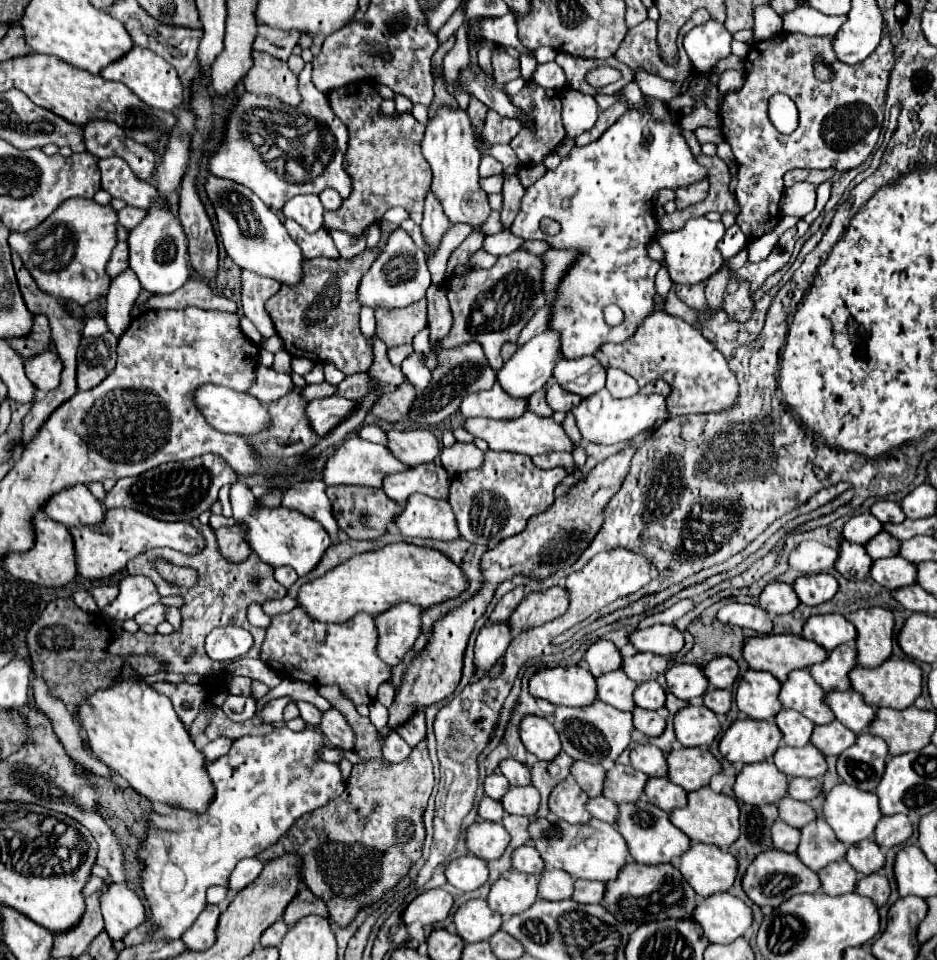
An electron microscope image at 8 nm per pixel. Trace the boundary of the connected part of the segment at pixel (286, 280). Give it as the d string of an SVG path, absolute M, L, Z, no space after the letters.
M209 174L203 186L205 186L207 198L211 200L215 208L219 234L231 260L243 270L253 270L257 274L275 278L281 284L287 284L287 286L299 284L301 274L303 274L301 272L301 262L303 262L301 248L293 244L279 216L271 212L253 190L241 184L233 184L231 180Z

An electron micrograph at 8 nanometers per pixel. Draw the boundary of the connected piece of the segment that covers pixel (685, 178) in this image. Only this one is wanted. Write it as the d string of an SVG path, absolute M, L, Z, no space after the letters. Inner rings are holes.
M647 98L647 110L629 110L619 118L599 140L583 148L571 148L571 152L561 160L555 170L547 170L535 184L525 190L521 210L511 224L511 232L519 238L537 238L547 242L553 250L575 250L579 248L579 258L563 274L553 300L549 330L559 332L561 356L563 358L581 358L597 354L597 348L603 342L625 342L643 318L655 308L655 274L661 264L647 254L647 246L657 232L657 218L653 216L653 194L661 188L679 188L693 184L707 176L707 170L699 166L681 136L679 116L671 114L667 106L655 98ZM547 216L561 224L557 236L545 236L539 230L539 220ZM617 304L625 312L625 320L619 326L609 326L603 320L603 306Z

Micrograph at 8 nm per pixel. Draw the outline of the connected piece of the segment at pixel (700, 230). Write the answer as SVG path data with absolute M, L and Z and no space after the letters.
M691 218L681 230L663 232L657 238L657 244L663 248L665 266L669 270L671 280L675 284L697 284L697 282L705 282L711 274L715 274L723 264L721 254L715 250L715 246L723 238L723 234L725 234L723 224L709 222L707 218Z

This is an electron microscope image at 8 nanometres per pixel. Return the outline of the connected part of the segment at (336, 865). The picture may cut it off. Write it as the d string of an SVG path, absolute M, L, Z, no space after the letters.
M319 686L317 690L353 728L355 754L363 762L353 764L345 792L337 800L295 820L277 844L265 848L257 858L267 864L285 854L301 856L301 880L327 904L329 918L337 926L347 926L363 906L379 900L419 860L425 840L423 812L433 790L433 764L425 740L403 762L385 764L371 720L363 718L337 686Z

